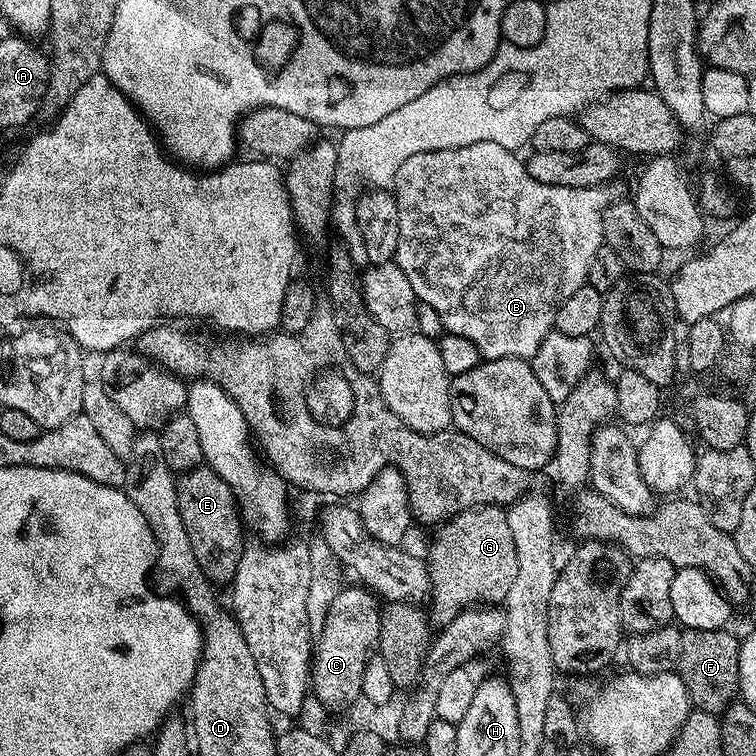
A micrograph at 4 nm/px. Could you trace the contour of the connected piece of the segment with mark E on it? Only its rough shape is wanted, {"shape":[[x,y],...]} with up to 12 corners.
{"shape":[[191,468],[176,481],[194,558],[227,585],[246,541],[232,487]]}

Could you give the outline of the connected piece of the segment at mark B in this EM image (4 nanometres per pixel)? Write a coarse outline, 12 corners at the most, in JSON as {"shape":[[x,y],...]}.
{"shape":[[498,142],[398,166],[395,264],[444,332],[528,360],[615,187]]}

